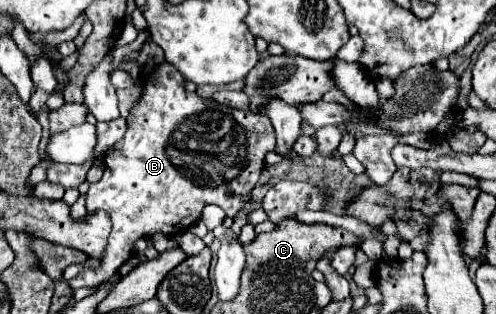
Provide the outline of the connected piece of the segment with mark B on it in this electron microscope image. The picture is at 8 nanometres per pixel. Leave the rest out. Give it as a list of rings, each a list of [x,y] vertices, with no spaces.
[[[169,63],[157,67],[155,77],[143,85],[141,101],[131,109],[127,117],[127,131],[115,147],[105,153],[105,173],[99,183],[91,183],[85,195],[87,217],[103,209],[111,217],[111,233],[107,239],[101,263],[95,269],[83,269],[75,279],[69,281],[71,289],[93,287],[105,283],[117,269],[131,257],[135,243],[141,237],[151,237],[161,231],[165,235],[179,235],[187,231],[199,217],[205,205],[219,205],[229,217],[235,217],[249,199],[251,189],[257,183],[257,173],[265,167],[267,151],[275,147],[275,133],[271,131],[271,121],[267,115],[231,109],[215,103],[213,99],[203,99],[197,93],[187,93],[183,87],[183,75],[175,71]]]

